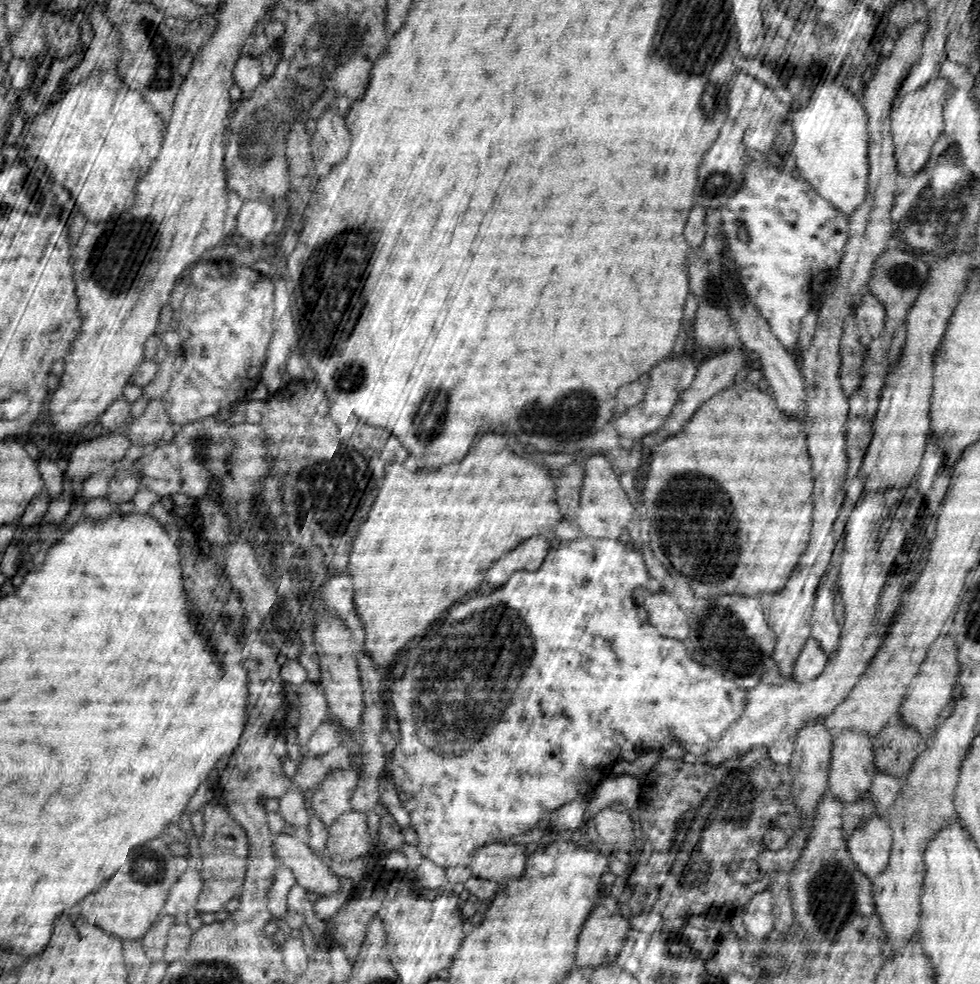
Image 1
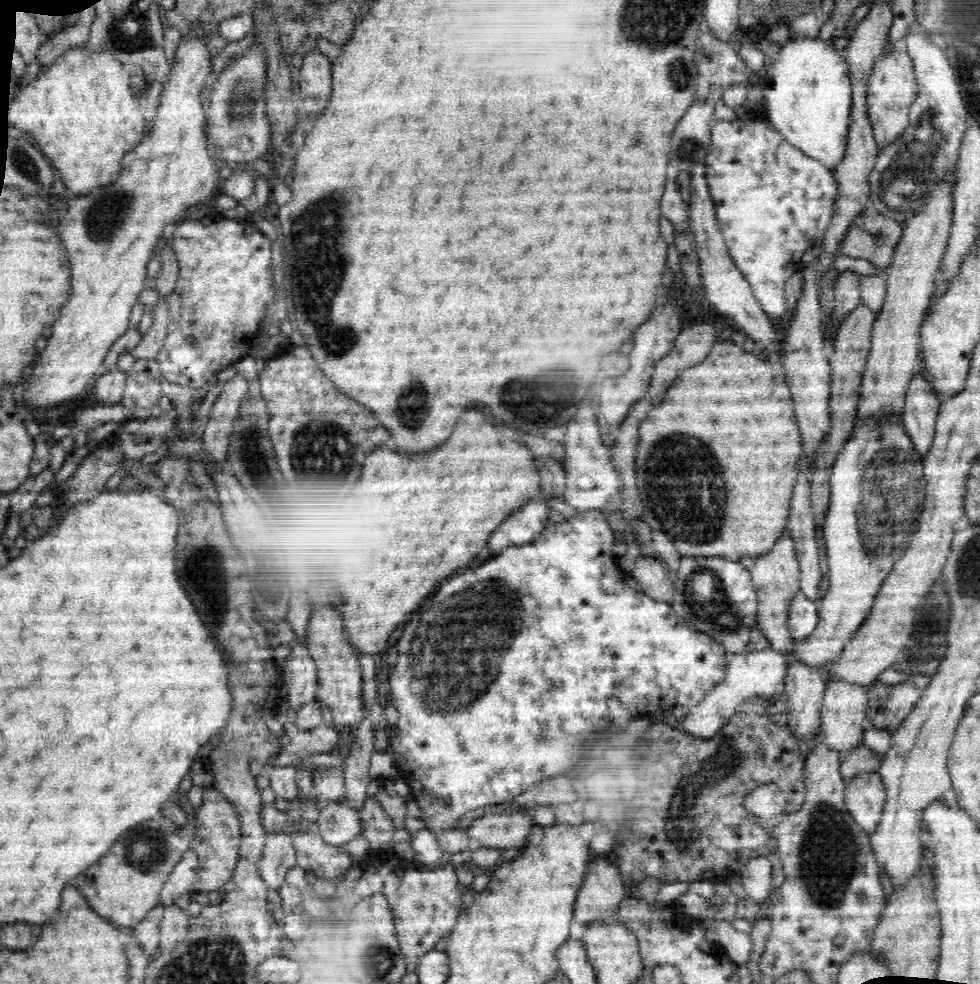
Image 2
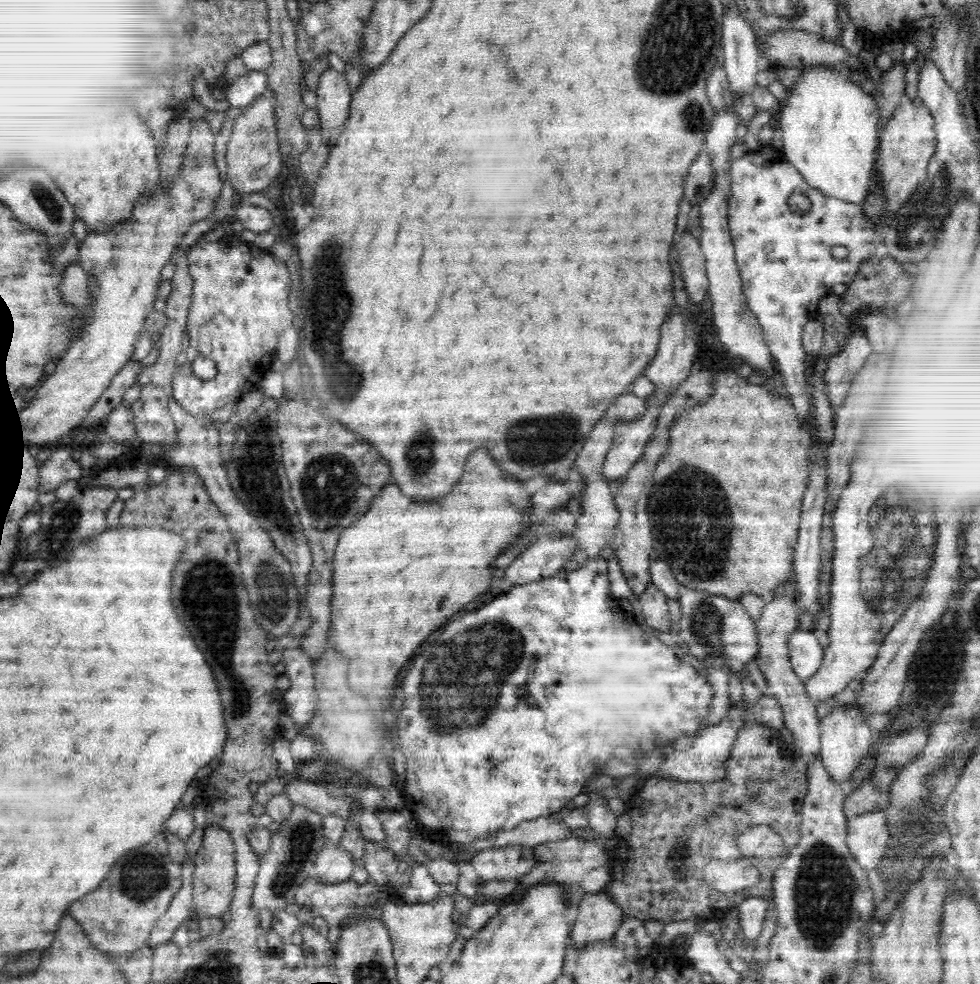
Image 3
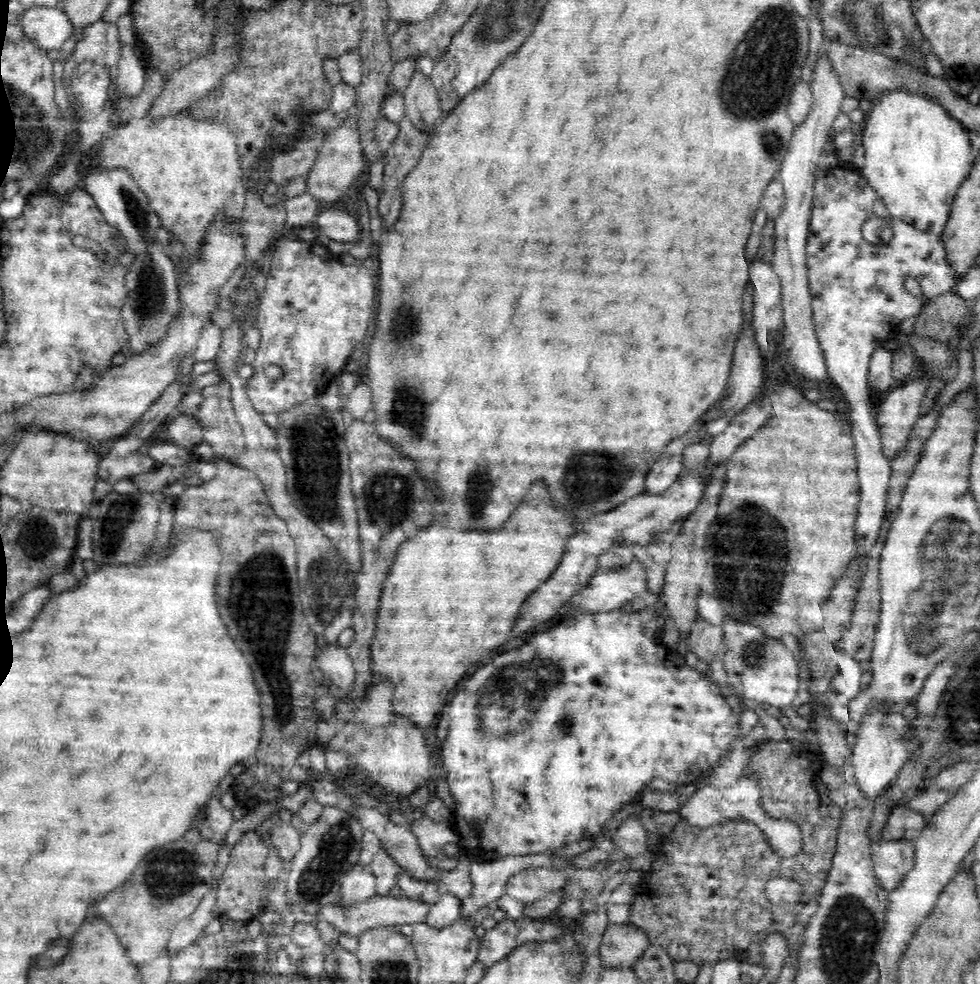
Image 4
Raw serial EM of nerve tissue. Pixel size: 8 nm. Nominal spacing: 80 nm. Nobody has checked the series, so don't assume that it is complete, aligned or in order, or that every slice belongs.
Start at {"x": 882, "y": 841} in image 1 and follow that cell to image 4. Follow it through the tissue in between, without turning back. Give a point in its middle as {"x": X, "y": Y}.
{"x": 892, "y": 861}

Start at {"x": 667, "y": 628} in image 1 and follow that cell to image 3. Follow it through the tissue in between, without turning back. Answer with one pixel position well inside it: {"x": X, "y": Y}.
{"x": 654, "y": 603}

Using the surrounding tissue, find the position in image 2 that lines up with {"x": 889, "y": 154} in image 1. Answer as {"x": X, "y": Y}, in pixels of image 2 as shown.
{"x": 865, "y": 117}

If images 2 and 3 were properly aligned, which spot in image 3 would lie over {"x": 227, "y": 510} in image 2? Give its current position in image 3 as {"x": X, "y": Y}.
{"x": 234, "y": 540}

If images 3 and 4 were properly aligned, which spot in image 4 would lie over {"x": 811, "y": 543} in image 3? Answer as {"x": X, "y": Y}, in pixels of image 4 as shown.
{"x": 860, "y": 573}

